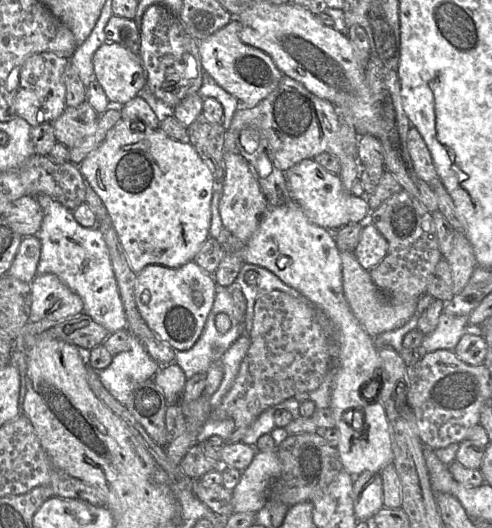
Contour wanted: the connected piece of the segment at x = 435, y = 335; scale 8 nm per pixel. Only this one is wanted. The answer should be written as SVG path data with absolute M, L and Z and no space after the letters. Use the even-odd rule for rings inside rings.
M442 311L437 327L424 337L421 347L427 353L437 350L453 351L468 330L468 316L454 316Z

